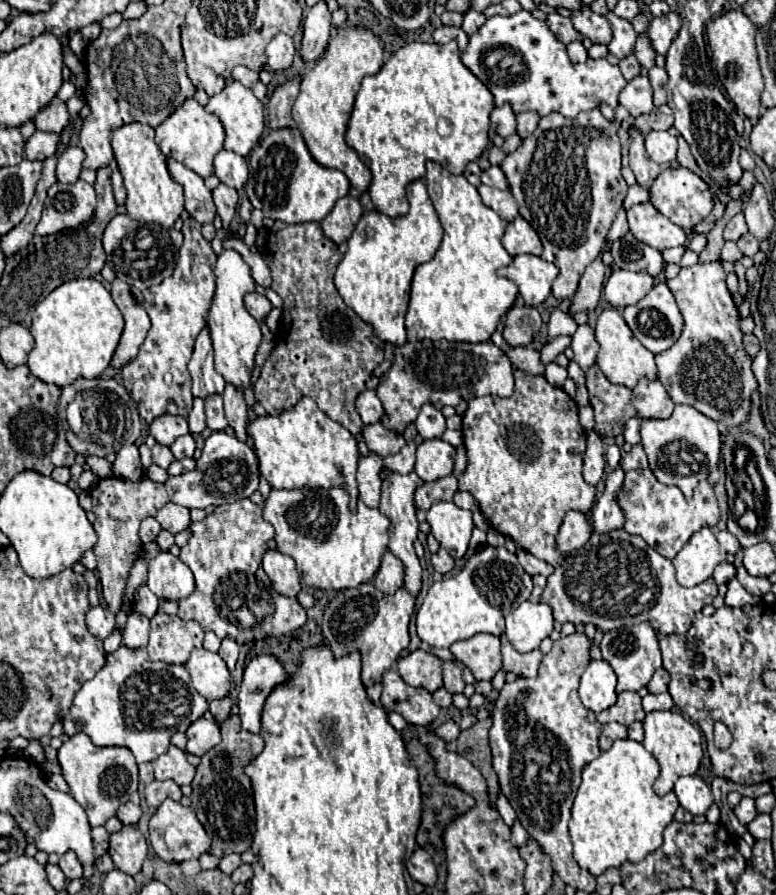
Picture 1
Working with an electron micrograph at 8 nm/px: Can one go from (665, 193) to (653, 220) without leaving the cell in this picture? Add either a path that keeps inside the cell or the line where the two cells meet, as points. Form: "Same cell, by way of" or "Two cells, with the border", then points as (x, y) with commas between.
Two cells, with the border (650, 201), (654, 208), (658, 209), (658, 212), (661, 212), (668, 220), (673, 221), (674, 224), (688, 232)

